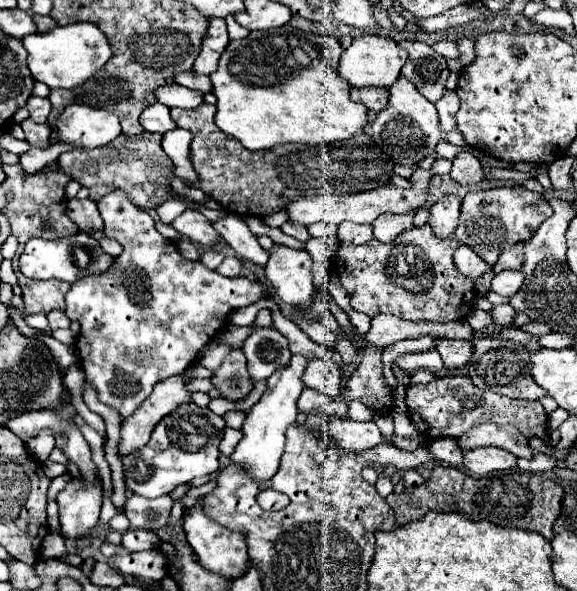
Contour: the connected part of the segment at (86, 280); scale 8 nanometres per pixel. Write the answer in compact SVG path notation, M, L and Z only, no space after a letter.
M122 189L104 195L98 201L98 211L104 221L104 235L116 239L124 251L106 273L88 275L72 283L66 295L66 317L78 321L82 327L76 351L86 379L98 393L98 401L116 409L120 421L126 421L152 393L158 381L184 373L200 357L200 351L228 325L232 311L264 299L264 287L256 279L230 279L210 271L202 261L184 259L176 251L176 245L154 229L150 213L136 207Z

